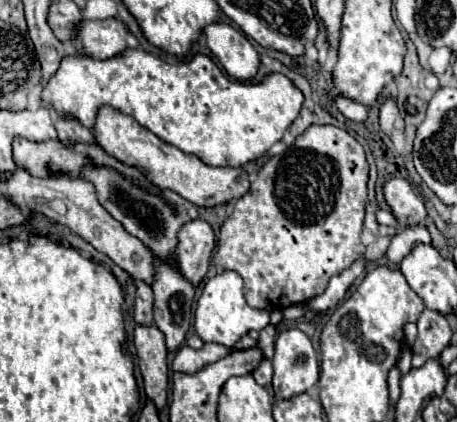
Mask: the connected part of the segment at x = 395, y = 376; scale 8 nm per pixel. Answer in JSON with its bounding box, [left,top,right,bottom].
[389,368,401,404]

